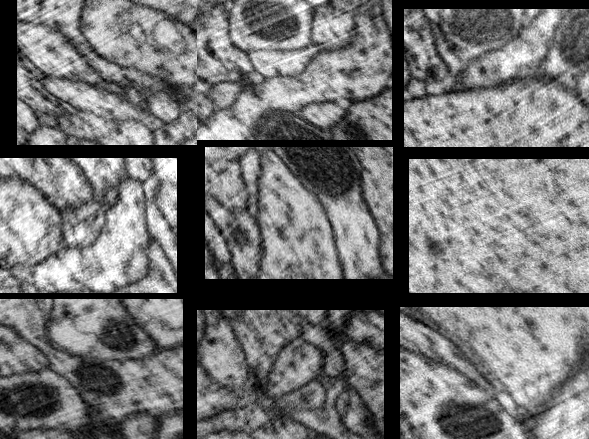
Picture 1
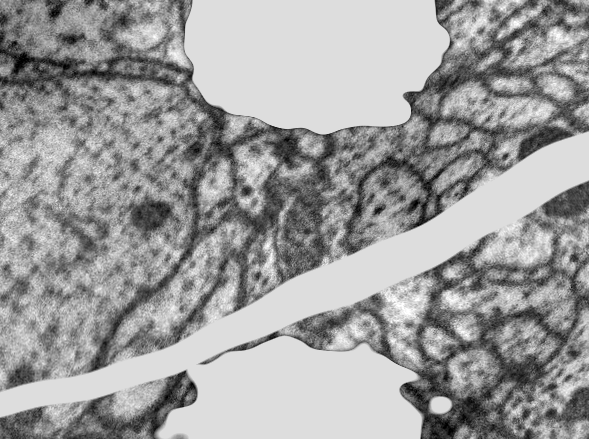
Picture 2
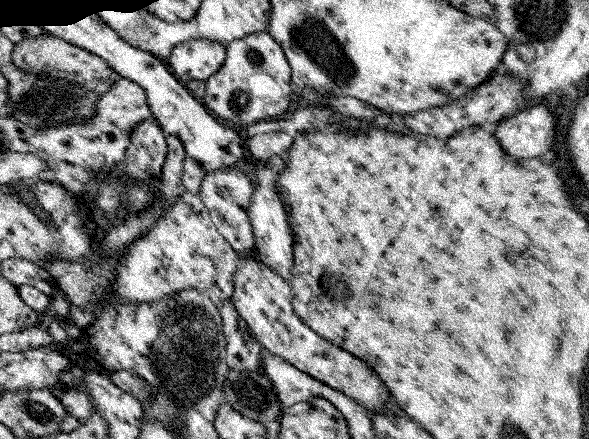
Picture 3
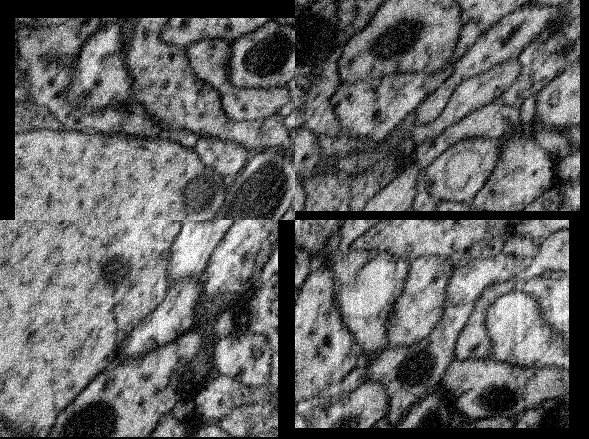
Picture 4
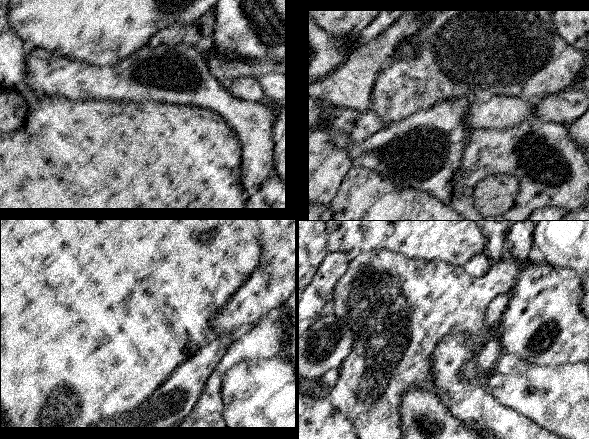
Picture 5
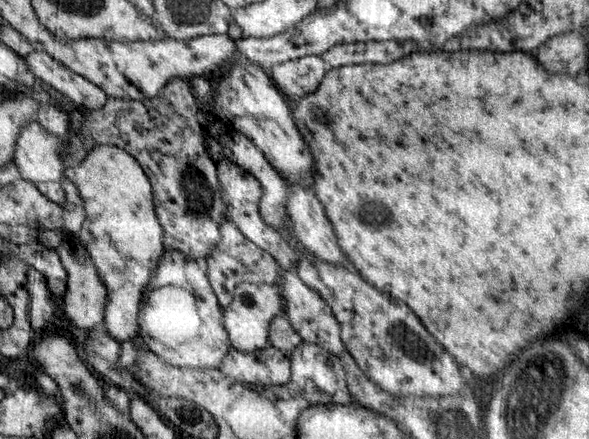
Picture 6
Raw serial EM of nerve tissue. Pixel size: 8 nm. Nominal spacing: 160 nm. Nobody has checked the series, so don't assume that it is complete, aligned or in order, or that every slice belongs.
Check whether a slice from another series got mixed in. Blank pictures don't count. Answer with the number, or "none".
none

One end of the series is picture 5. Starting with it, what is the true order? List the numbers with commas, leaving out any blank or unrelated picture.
5, 3, 2, 6, 4, 1

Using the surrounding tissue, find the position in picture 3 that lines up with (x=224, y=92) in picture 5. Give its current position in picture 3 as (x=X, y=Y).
(x=296, y=142)

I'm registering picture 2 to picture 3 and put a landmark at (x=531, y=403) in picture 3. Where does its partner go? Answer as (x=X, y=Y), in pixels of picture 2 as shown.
(x=2, y=340)

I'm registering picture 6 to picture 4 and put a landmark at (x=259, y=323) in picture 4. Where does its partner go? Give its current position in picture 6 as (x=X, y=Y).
(x=247, y=272)

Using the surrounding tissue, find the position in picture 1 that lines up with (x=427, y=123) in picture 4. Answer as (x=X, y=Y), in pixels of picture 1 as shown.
(x=126, y=119)

